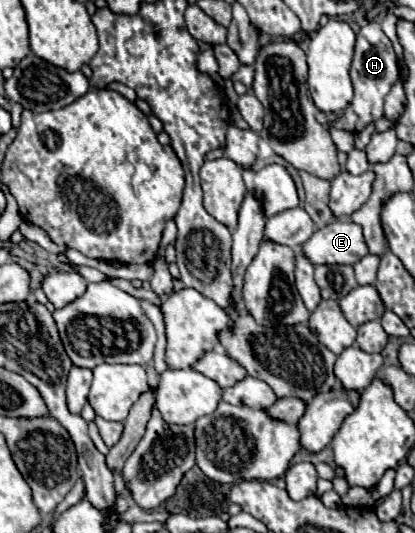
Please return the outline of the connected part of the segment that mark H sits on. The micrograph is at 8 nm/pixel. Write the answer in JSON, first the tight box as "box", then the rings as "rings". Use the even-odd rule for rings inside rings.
{"box":[330,22,398,134],"rings":[[[368,22],[362,26],[362,30],[356,36],[356,50],[354,50],[354,60],[350,68],[350,80],[354,86],[354,98],[348,104],[348,110],[334,122],[330,122],[332,128],[346,130],[352,134],[362,132],[368,124],[380,120],[384,116],[384,98],[398,80],[398,64],[396,64],[396,54],[392,48],[392,42],[388,36],[382,32],[378,22]]]}

